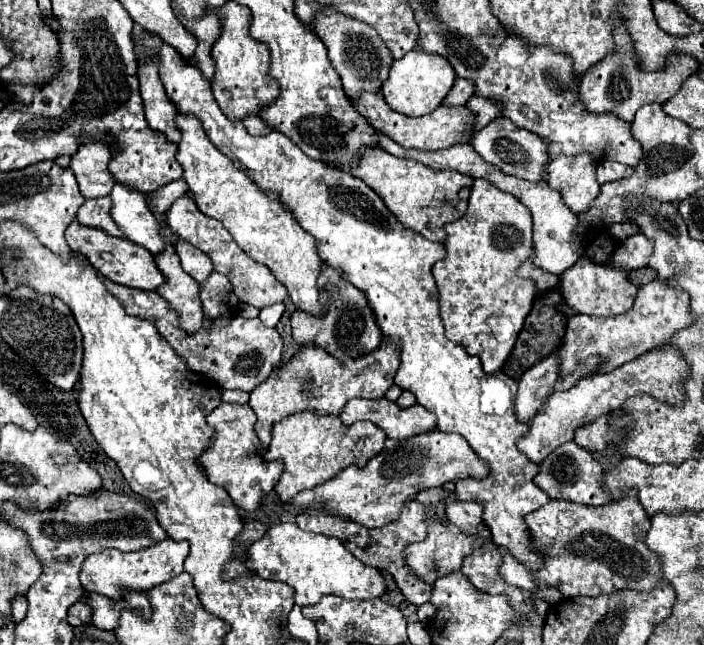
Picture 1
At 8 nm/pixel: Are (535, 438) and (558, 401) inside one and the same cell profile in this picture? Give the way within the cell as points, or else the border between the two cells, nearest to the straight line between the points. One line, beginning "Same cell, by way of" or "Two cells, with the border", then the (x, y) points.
Same cell, by way of (537, 434), (546, 429)

